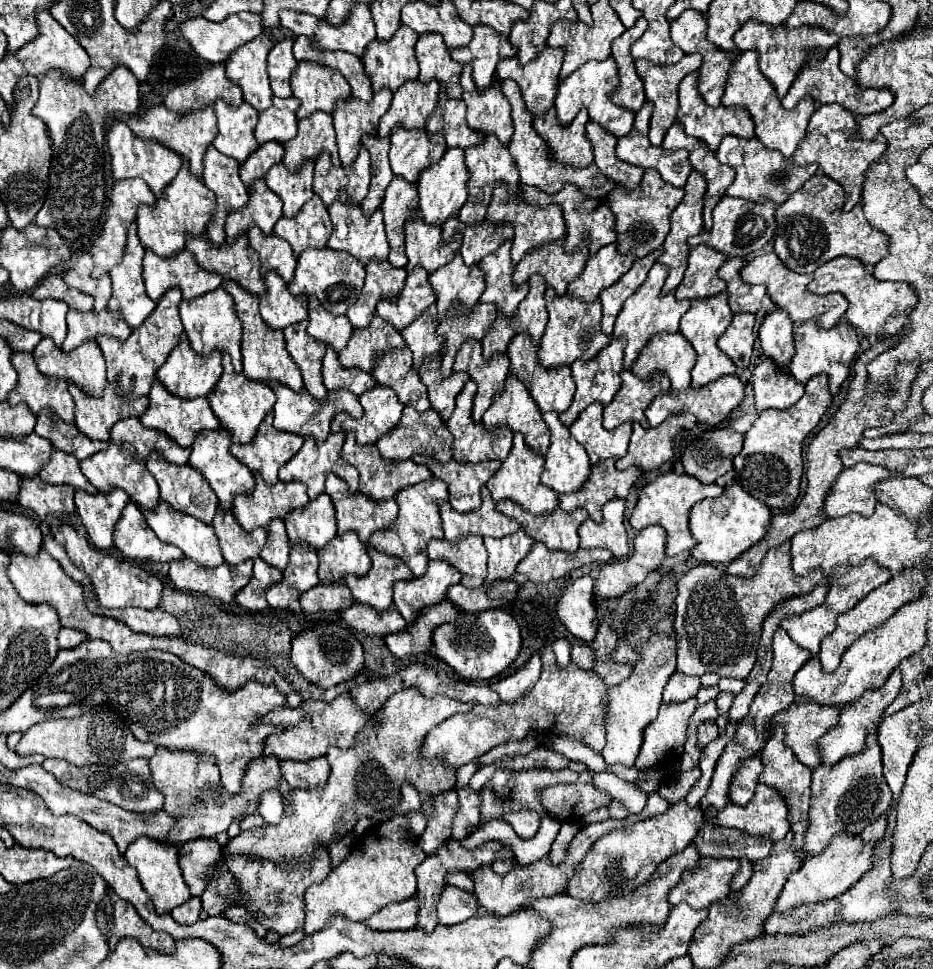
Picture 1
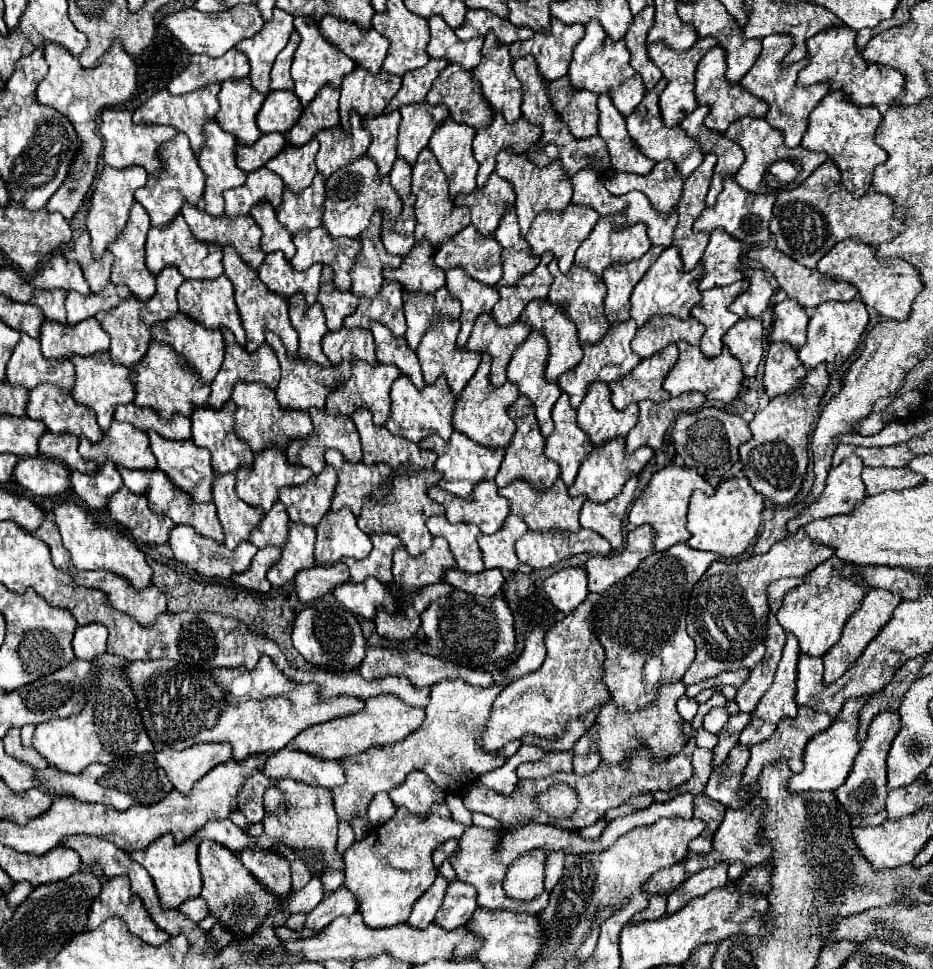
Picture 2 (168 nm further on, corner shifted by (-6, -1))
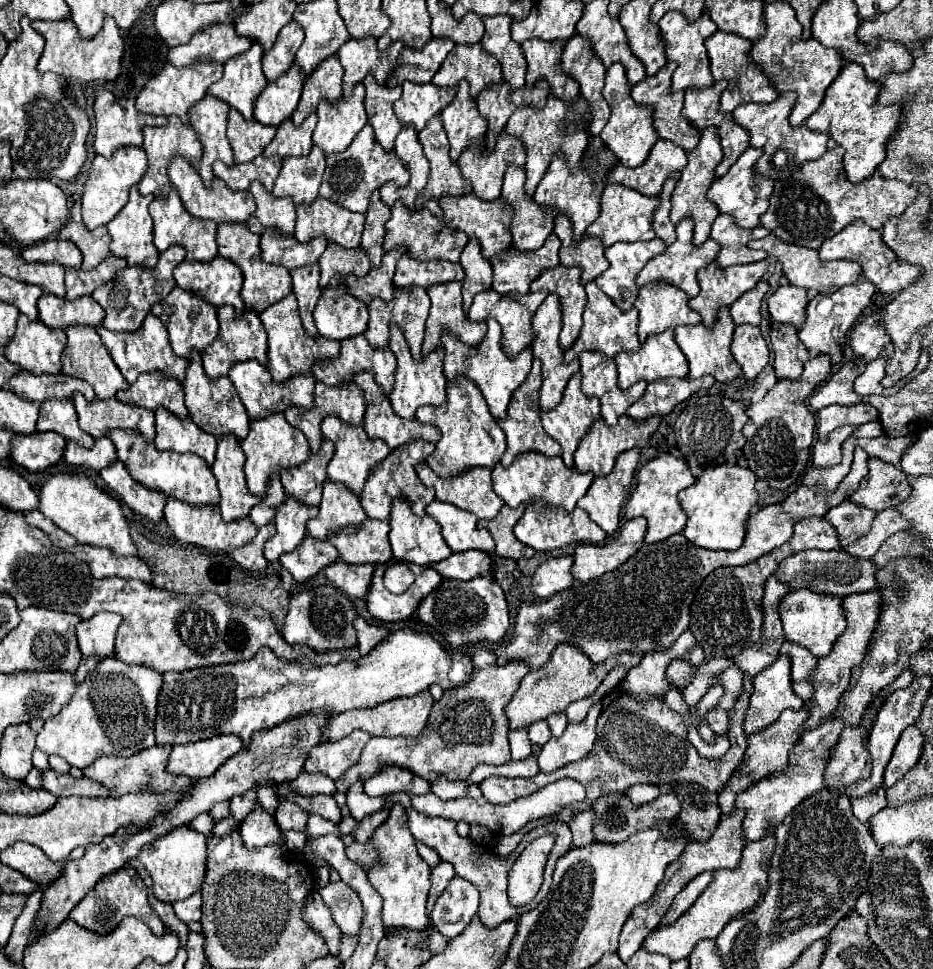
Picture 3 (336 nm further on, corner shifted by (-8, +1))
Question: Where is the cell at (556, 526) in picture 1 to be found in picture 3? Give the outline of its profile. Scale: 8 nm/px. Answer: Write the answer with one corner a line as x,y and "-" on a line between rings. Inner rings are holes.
526,452
526,456
518,456
518,460
510,464
510,468
502,468
498,464
498,468
492,470
494,492
498,492
498,496
510,508
518,508
520,504
532,504
534,510
562,508
568,514
576,508
576,502
586,494
592,480
594,476
580,474
576,468
566,468
560,456
556,456
554,460
546,460
546,456
538,456
538,452

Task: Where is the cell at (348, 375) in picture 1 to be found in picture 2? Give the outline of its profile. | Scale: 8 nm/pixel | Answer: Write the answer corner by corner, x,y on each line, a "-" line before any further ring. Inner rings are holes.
338,330
326,332
322,338
322,350
332,364
342,360
352,362
354,358
376,364
374,356
374,338
370,330

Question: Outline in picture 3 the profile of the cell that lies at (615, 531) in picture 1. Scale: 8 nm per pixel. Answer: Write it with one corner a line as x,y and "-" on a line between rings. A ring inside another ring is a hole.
638,448
622,452
622,456
618,456
616,460
614,472
606,476
606,480
594,480
586,496
578,500
578,508
586,510
590,518
608,536
614,536
614,532
618,530
620,506
624,504
630,492
636,466
638,466

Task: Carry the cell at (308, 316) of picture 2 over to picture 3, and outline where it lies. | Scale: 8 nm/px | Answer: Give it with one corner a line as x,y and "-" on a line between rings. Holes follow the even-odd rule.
310,266
310,268
296,268
292,274
292,282
294,282
294,294
298,298
298,310
300,310
300,318
302,318
302,326
306,330
308,336
318,338
318,330
314,328
314,318
312,312
320,300
320,268
318,266

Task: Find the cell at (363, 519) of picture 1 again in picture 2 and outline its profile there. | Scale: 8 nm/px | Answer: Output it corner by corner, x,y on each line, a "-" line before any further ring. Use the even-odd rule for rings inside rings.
326,450
324,458
338,472
338,482
332,496
332,510
348,506
356,516
364,504
364,496
384,500
390,490
388,466
364,466
364,462
348,464
338,450

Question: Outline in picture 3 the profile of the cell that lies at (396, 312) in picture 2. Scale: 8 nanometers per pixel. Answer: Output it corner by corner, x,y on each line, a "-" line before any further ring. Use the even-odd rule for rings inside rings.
400,248
388,252
382,258
382,266
380,268
372,268
372,272
368,272
364,278
354,278
348,276
346,278
346,288
348,294
352,298
362,300
364,304
370,304
372,298
382,298
386,302
394,300
394,272
396,272
396,260
402,258
404,252
400,252

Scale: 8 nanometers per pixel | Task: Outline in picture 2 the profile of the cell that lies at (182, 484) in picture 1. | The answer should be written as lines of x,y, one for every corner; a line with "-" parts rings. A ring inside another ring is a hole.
148,434
150,436
150,448
156,456
156,466
164,470
170,480
192,494
196,502
210,502
212,500
212,464
210,464
210,454
204,448
198,448
192,438
184,442
168,442
166,438
160,438
158,434

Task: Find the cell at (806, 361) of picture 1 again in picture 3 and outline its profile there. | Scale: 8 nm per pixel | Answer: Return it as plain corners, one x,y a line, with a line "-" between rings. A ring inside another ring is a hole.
860,278
858,284
842,286
834,294
826,294
826,296
818,294
814,300
808,302
806,324
804,324
804,328
798,330
800,342
808,350
812,350
816,354
828,354
828,356
840,354
842,348
844,348
844,344
846,344
848,330
852,330
852,326
856,324
858,316
862,316
862,312
870,306
874,292
876,292
876,288
868,280

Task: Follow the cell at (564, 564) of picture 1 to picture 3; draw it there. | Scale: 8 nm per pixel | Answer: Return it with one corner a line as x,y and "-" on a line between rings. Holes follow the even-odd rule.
526,508
524,516
514,526
514,534
522,544
534,548
536,552
550,552
556,548
564,548
566,544
572,542
602,544
606,540
606,532
596,522
590,520
588,512
580,508
576,508
570,516
566,516
566,512
534,512
532,508

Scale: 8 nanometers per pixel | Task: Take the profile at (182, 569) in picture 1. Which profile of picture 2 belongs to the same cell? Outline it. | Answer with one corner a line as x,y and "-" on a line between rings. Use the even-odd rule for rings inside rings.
178,524
172,528
168,542
176,554
176,560
180,560
188,568
196,570
204,578
230,578
236,572
244,572
244,570
248,570
250,560
258,552
258,548
252,546
252,542
244,542
244,544
236,546
236,550
228,550
224,544
212,542
212,540
204,538
202,534
196,534
196,530
192,530
192,526
184,526
184,524

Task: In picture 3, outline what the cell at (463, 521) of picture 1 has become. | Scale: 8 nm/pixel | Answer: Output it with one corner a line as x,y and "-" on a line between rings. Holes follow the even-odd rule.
428,464
416,468
418,478
426,488
436,492
436,498
446,504
454,504
462,510
476,514
480,520
492,520
502,504
492,490
492,470
490,468
472,468
470,472
456,476
454,480
438,478

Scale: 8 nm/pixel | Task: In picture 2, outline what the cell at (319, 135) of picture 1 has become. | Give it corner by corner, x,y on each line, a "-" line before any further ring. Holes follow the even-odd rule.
324,86
324,90
316,94
312,104
302,110
300,122
296,122
296,126
292,126
292,130
288,132
290,144
302,146
310,142
318,130
338,126
340,124
338,98
340,98
338,90
332,90
332,86

